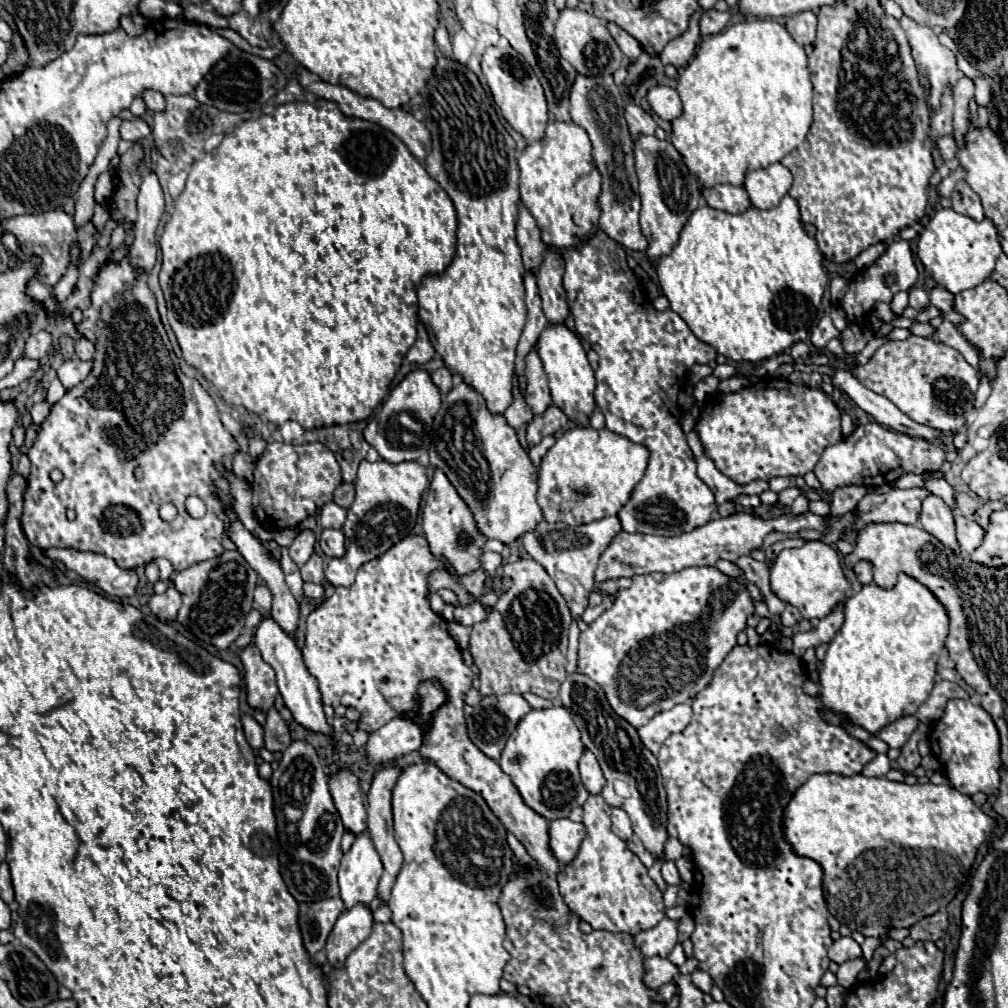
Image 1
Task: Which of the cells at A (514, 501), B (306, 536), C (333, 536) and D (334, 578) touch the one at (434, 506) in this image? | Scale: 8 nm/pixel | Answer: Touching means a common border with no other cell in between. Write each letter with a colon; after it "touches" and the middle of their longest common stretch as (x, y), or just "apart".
A: touches (462, 500)
B: apart
C: apart
D: touches (424, 494)

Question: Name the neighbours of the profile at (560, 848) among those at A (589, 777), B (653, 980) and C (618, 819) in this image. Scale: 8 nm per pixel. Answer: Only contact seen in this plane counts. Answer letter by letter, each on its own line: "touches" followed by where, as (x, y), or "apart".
A: apart
B: apart
C: apart

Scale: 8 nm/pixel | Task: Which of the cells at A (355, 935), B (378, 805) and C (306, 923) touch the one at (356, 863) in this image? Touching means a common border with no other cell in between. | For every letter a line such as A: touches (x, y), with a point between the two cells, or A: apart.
A: touches (354, 906)
B: touches (380, 860)
C: touches (342, 903)

